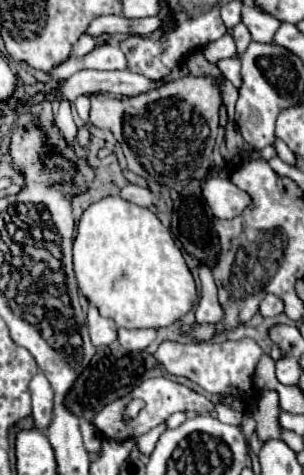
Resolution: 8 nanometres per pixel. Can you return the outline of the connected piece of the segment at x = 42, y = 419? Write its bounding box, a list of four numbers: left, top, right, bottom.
[30,372,54,430]

